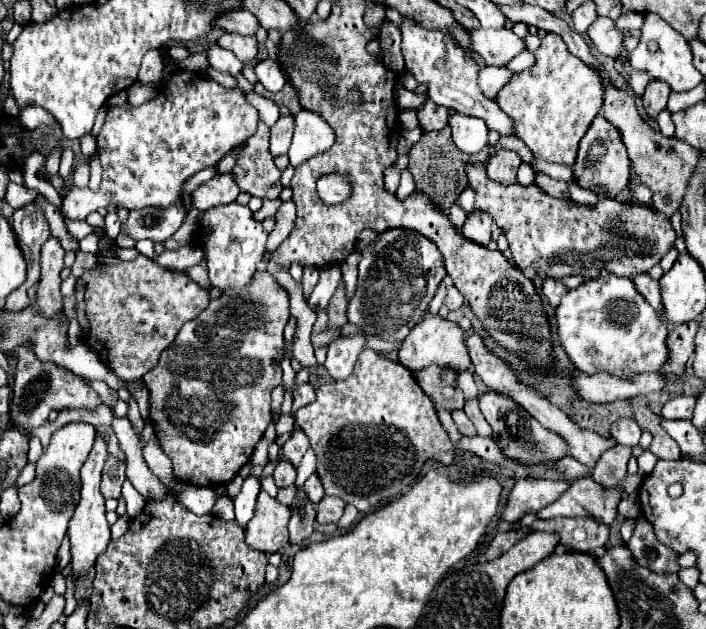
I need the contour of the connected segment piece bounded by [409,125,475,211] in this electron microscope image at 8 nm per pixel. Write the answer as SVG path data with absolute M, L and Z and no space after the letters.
M449 125L443 127L441 131L423 133L423 137L409 151L409 171L415 177L417 189L431 195L431 199L435 199L435 203L439 203L443 211L447 211L457 201L459 193L467 187L467 173L465 173L467 163L475 163L475 159L471 155L461 153L455 147L449 133Z

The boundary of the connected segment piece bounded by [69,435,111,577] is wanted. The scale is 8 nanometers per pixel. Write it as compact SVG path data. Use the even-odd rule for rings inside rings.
M99 435L95 439L95 445L91 449L91 455L89 459L85 461L85 465L81 467L81 501L75 509L75 515L71 517L69 521L69 539L71 539L71 557L73 557L73 571L81 577L85 575L95 559L107 549L109 541L111 541L111 531L109 531L109 523L105 519L105 499L103 495L99 493L99 483L101 483L101 473L103 473L103 467L109 459L109 451L107 451L107 441Z

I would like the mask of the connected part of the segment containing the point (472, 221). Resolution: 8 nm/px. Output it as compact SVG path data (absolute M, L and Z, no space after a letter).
M473 211L467 215L467 221L463 225L463 235L467 235L467 239L479 245L489 245L491 229L493 229L493 219L487 217L487 213L483 211Z

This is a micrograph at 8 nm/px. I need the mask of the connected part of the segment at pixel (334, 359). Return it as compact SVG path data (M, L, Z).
M339 335L335 341L327 345L327 361L325 369L331 373L333 379L343 381L351 375L361 351L367 347L367 335Z

